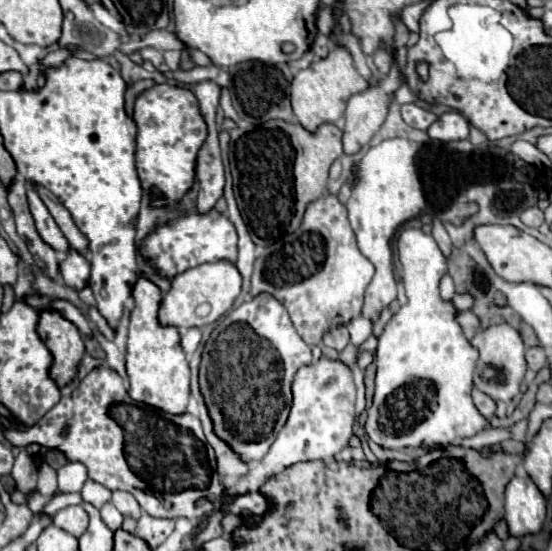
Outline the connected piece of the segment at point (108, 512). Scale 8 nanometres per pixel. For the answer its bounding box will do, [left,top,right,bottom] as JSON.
[101,503,123,531]

